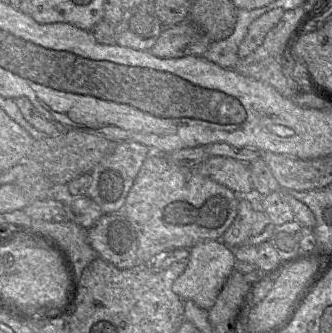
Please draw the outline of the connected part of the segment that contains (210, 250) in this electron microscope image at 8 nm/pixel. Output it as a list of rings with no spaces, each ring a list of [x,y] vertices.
[[[222,240],[198,243],[190,249],[185,271],[173,283],[173,291],[184,300],[192,300],[200,308],[210,310],[229,275],[235,269],[235,255]]]

